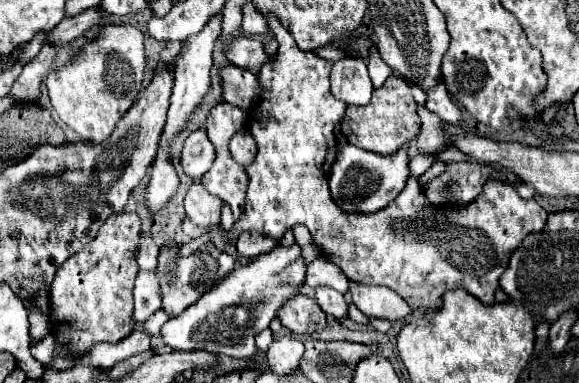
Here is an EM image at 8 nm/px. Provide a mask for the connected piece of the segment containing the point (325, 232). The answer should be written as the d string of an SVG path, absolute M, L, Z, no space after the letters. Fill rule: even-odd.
M266 19L272 33L276 35L276 41L280 43L280 63L268 63L268 67L262 67L258 73L258 79L264 83L264 99L248 117L248 129L256 139L258 153L254 163L246 167L246 207L240 219L234 221L232 229L226 231L228 243L236 243L238 235L244 231L256 231L272 237L274 241L280 241L286 229L292 229L292 225L296 223L304 223L310 229L312 237L320 243L322 255L326 259L332 259L332 263L336 263L350 281L358 281L364 285L384 285L396 291L412 309L424 307L432 311L440 307L440 299L446 291L458 287L466 289L482 303L496 301L494 295L496 289L500 289L500 277L508 269L512 251L522 243L526 235L544 229L548 211L542 209L534 199L522 199L514 185L504 181L488 181L484 187L484 195L480 195L480 199L476 199L472 207L466 207L458 213L438 213L424 201L420 185L414 177L408 179L404 191L400 191L400 195L392 203L388 203L388 207L376 213L362 215L340 211L330 197L328 175L336 159L334 127L342 121L346 103L340 103L330 93L328 75L332 61L326 61L312 51L300 51L294 37L288 35L288 31L284 31L284 27L276 23L276 19Z

